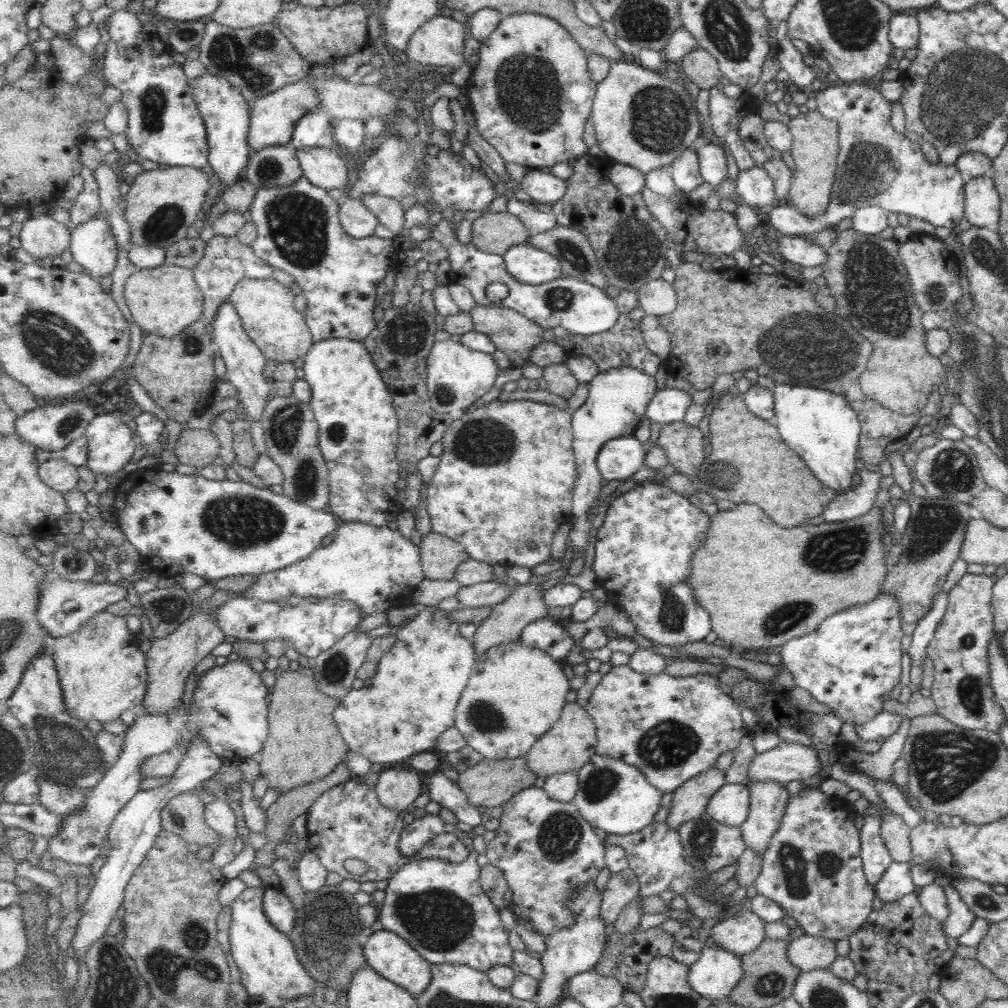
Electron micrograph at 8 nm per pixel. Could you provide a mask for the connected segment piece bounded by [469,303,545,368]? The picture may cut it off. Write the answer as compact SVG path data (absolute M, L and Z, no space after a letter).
M477 303L469 313L475 321L475 331L489 336L497 348L505 352L518 367L525 368L525 366L530 365L531 352L544 341L543 332L545 332L545 328L520 312L497 304L493 306Z

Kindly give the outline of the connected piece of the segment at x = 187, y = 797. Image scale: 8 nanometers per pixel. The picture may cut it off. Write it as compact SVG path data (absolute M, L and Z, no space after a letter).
M179 793L171 797L171 801L161 809L162 826L189 843L217 850L221 834L208 823L203 809L203 800L197 793Z

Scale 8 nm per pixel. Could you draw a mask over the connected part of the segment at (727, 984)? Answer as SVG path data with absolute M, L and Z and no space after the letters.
M718 946L703 947L701 958L690 967L689 983L708 1000L727 997L744 976L740 955Z

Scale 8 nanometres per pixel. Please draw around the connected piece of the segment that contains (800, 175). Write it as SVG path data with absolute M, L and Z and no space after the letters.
M817 109L799 113L786 124L793 142L789 154L795 169L791 171L791 184L785 203L806 216L825 212L830 200L830 188L834 180L835 160L838 152L837 123L823 118Z

